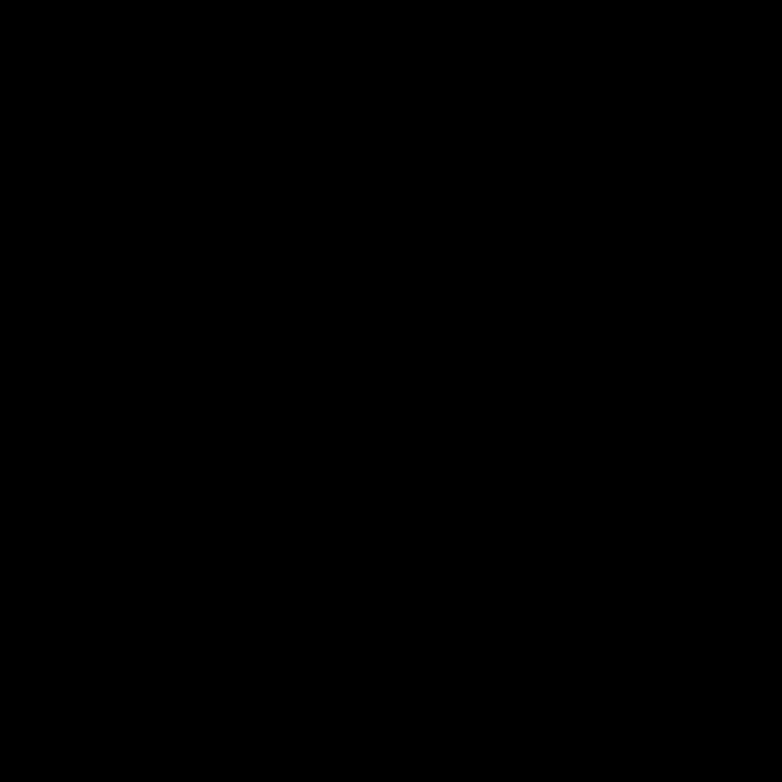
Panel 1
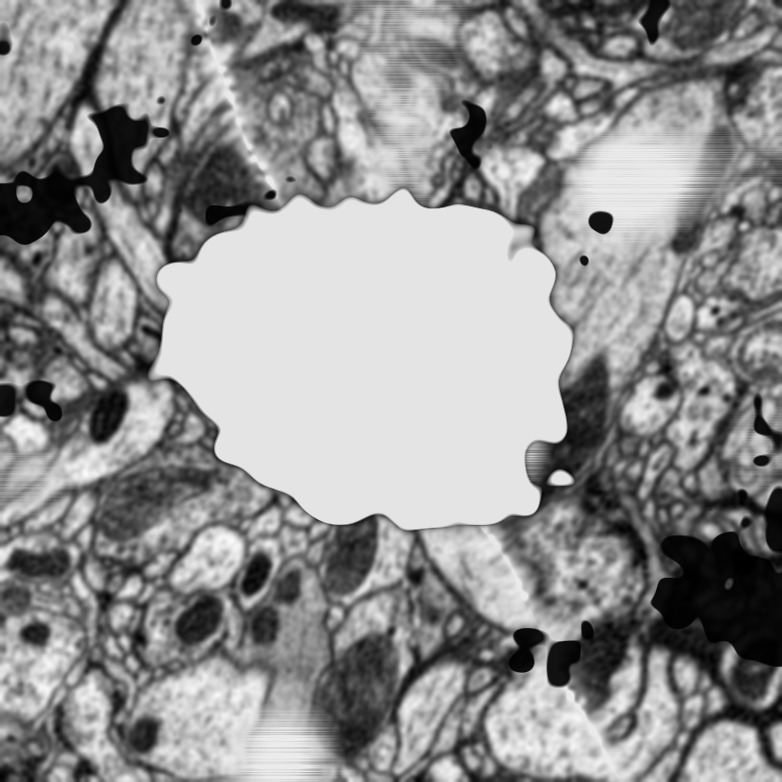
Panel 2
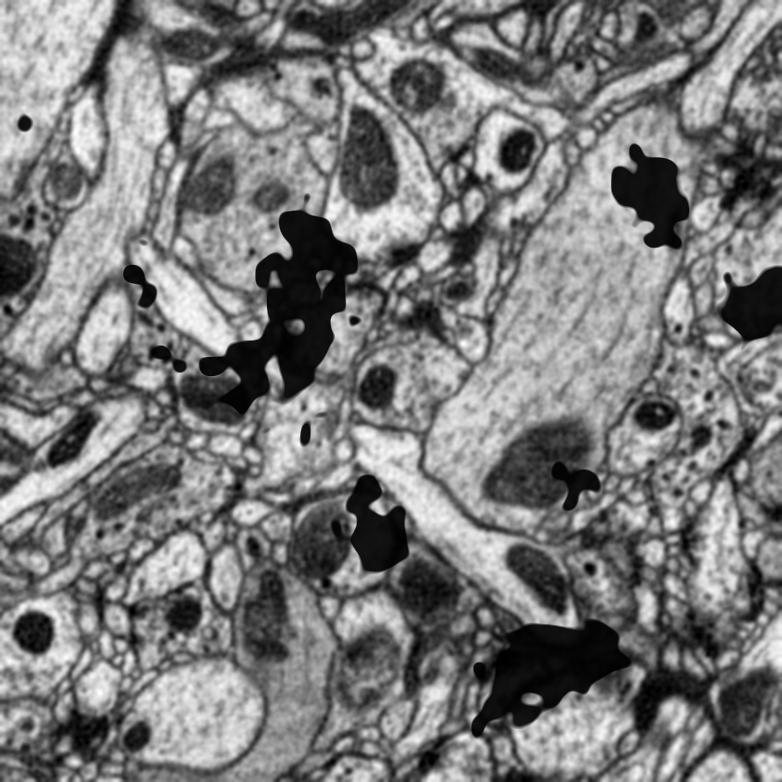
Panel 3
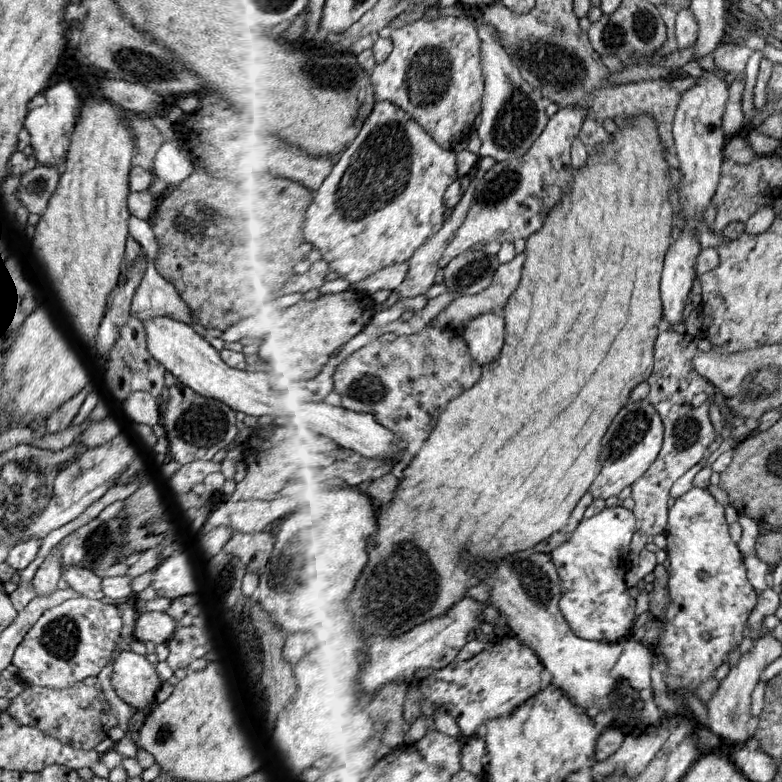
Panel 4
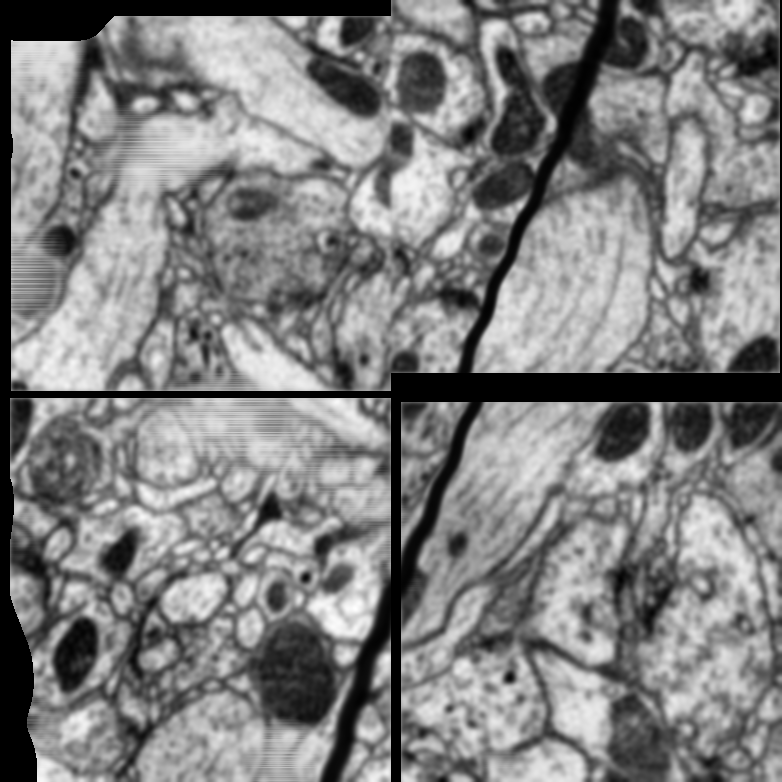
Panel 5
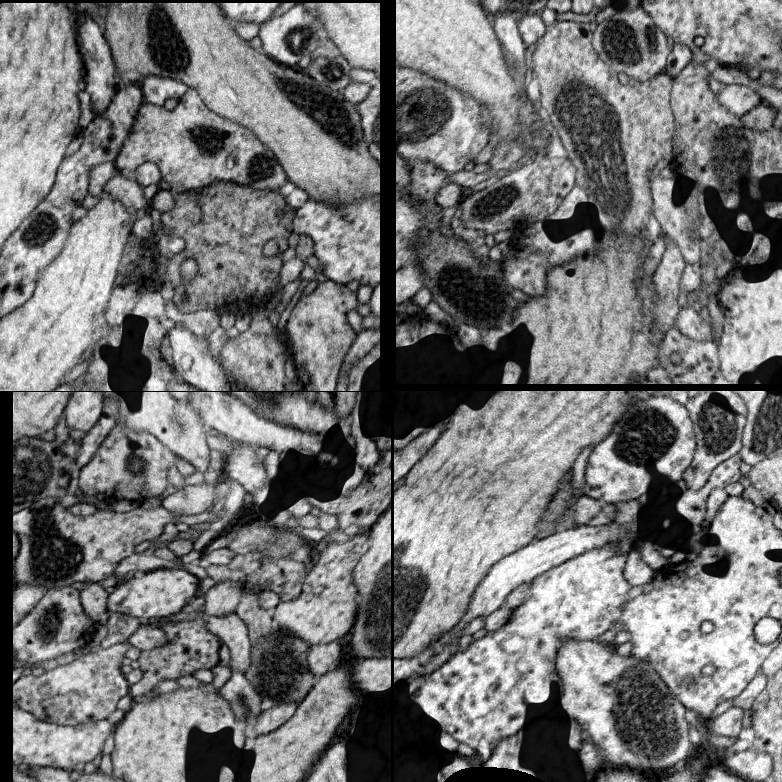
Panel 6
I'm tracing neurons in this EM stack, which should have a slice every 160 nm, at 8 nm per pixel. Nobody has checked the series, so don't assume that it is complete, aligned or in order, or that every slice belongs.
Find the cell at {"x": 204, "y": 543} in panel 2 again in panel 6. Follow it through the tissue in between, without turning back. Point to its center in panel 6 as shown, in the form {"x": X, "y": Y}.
{"x": 160, "y": 593}

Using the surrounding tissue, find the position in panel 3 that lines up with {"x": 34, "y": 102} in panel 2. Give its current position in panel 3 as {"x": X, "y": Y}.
{"x": 31, "y": 110}

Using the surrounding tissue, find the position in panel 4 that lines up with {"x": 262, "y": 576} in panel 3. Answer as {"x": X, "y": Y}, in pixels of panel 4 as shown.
{"x": 233, "y": 597}

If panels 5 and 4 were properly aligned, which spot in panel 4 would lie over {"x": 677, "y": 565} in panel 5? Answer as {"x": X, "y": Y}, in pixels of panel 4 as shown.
{"x": 668, "y": 552}

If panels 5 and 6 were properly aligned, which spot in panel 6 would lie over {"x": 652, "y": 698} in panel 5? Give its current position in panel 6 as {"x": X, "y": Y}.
{"x": 656, "y": 657}

